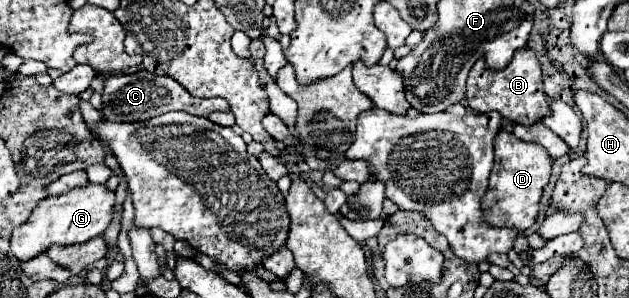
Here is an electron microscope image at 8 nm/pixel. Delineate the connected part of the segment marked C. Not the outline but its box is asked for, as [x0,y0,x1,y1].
[101,69,229,123]

